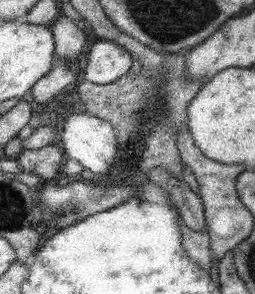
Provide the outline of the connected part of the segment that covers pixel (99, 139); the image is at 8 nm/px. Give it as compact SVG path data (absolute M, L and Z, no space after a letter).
M87 112L74 113L66 118L64 126L58 129L58 142L64 149L66 159L76 159L94 174L108 174L116 163L116 154L119 153L119 139L112 125Z

